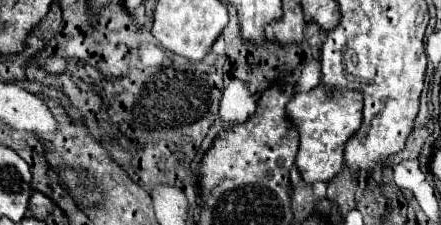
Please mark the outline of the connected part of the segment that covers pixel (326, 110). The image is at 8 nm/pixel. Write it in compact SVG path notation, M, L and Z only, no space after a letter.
M315 87L307 93L297 93L287 103L287 119L299 131L299 153L297 153L297 169L305 183L315 181L331 181L343 169L343 151L347 139L359 129L363 111L363 99L359 95L347 95L347 91L327 91L327 87Z

